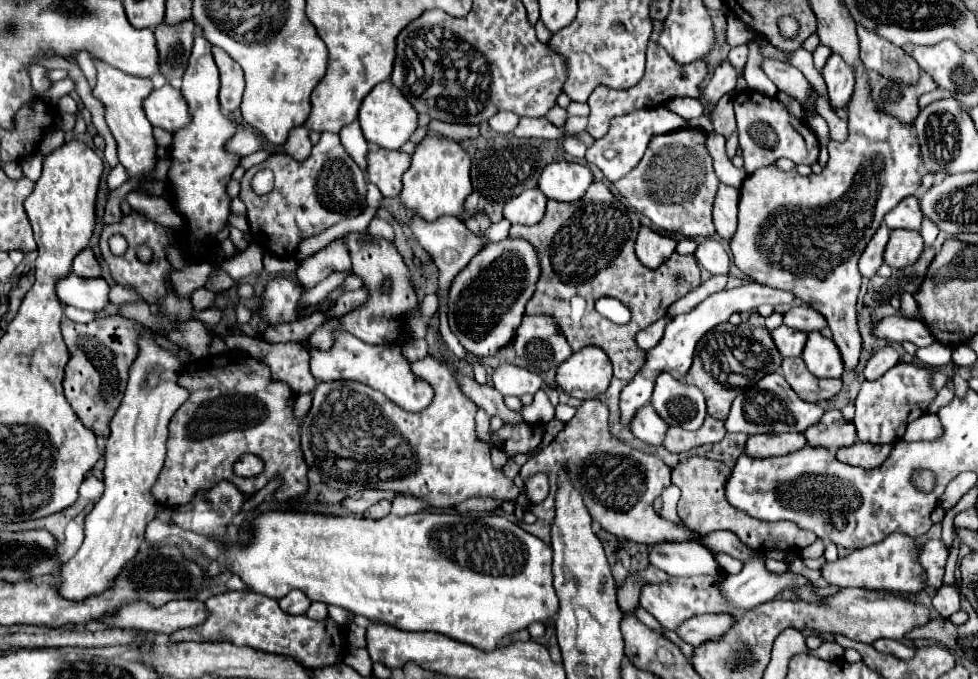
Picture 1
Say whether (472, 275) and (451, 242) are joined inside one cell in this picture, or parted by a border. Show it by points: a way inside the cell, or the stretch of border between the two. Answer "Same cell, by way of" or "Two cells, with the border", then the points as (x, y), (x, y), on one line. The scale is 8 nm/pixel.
Two cells, with the border (453, 281), (453, 278), (456, 278), (457, 274), (460, 273), (461, 270), (464, 270), (465, 266), (468, 266), (469, 262), (478, 253), (481, 252)

